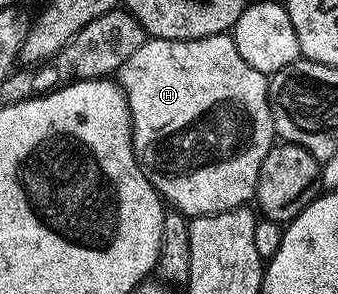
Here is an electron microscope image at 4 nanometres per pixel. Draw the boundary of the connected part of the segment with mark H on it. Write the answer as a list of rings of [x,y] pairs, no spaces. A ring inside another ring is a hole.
[[[230,35],[210,36],[200,40],[156,40],[149,38],[141,46],[141,50],[137,50],[137,54],[133,54],[133,58],[129,58],[129,62],[125,62],[119,67],[117,83],[127,98],[127,108],[131,112],[131,149],[135,152],[135,157],[145,174],[145,178],[149,178],[152,186],[159,191],[160,197],[174,211],[181,212],[188,218],[194,218],[209,214],[221,214],[225,210],[242,208],[254,201],[257,174],[261,170],[261,162],[265,162],[265,154],[269,154],[269,150],[277,140],[271,103],[267,93],[269,76],[268,73],[261,70],[253,70],[253,66],[249,66],[249,62],[245,62],[245,58],[241,58],[235,41]]]

